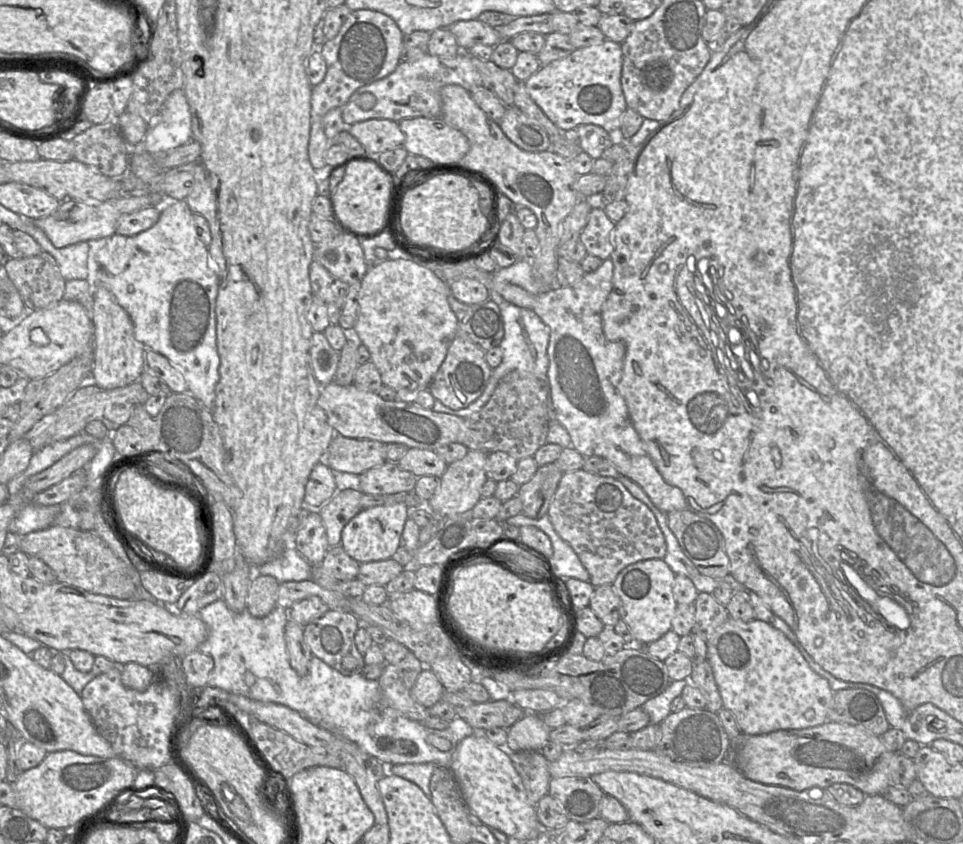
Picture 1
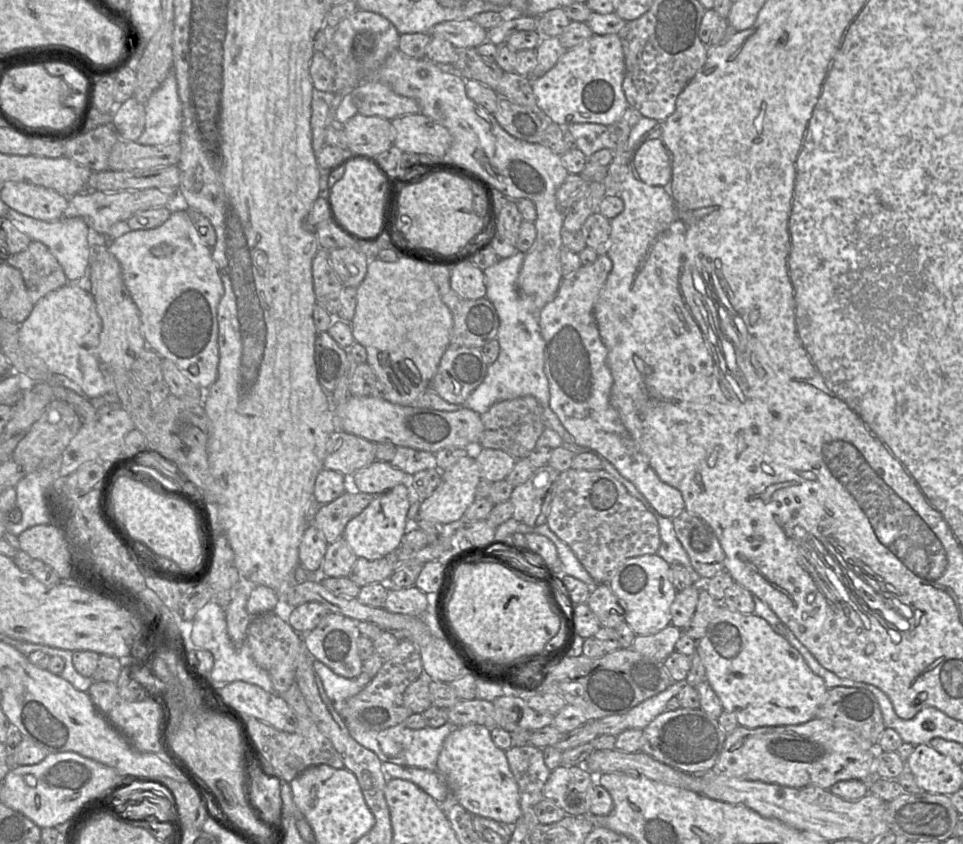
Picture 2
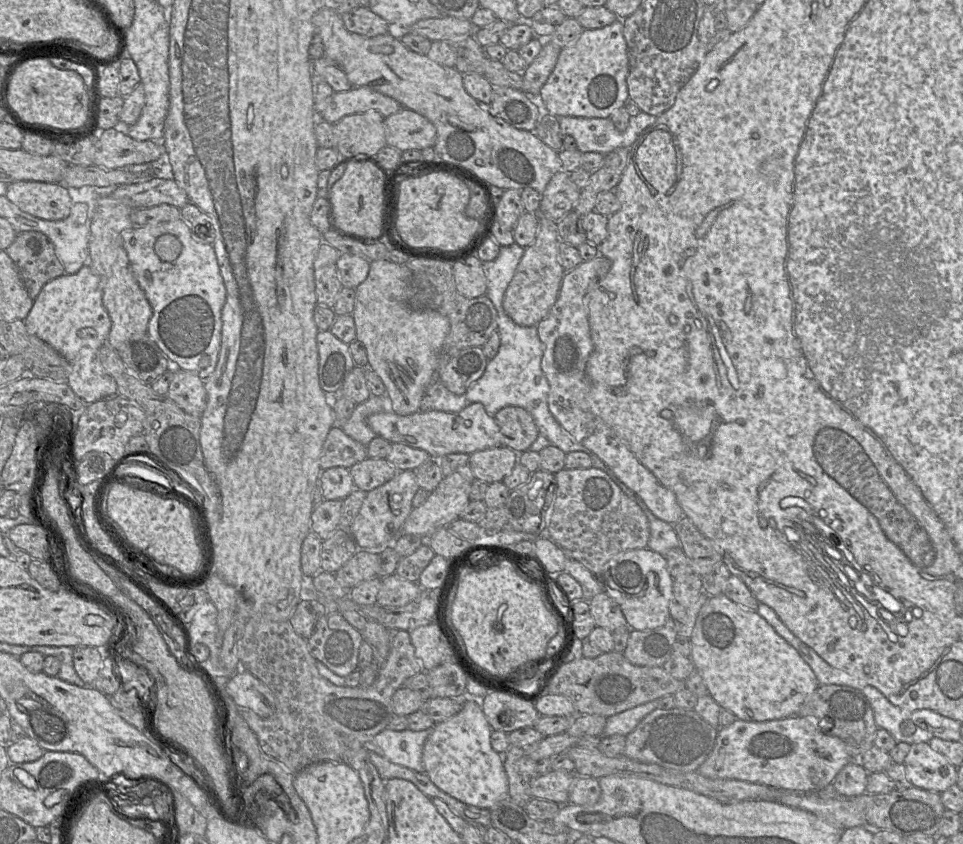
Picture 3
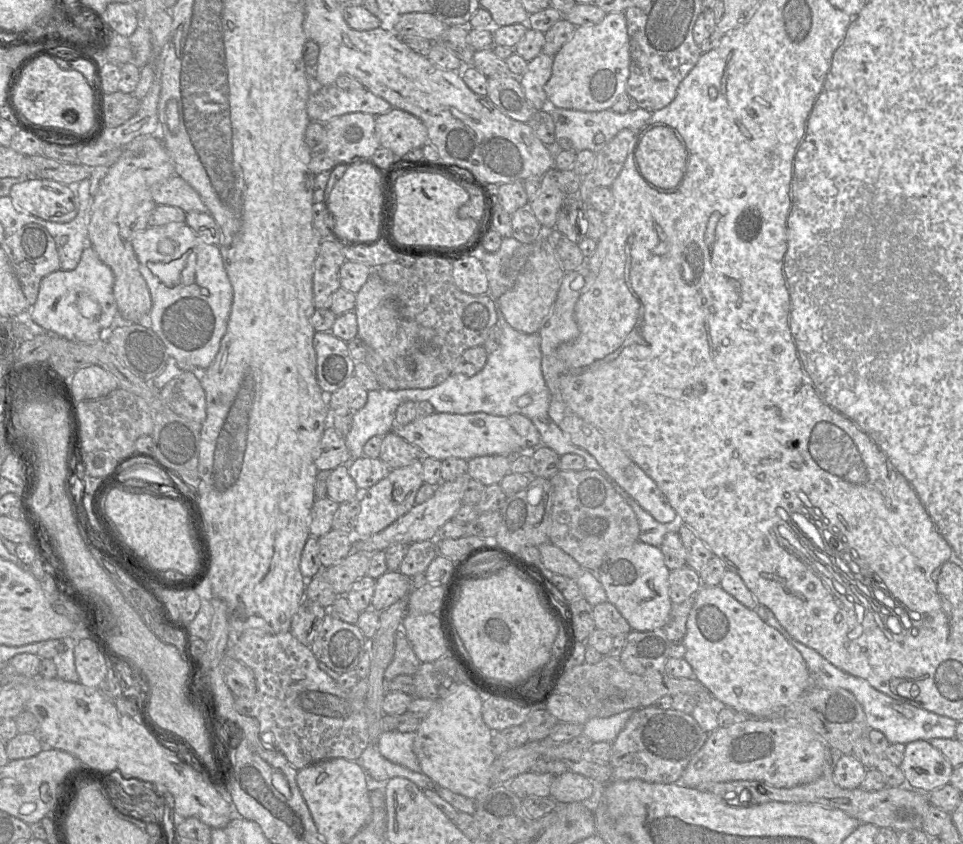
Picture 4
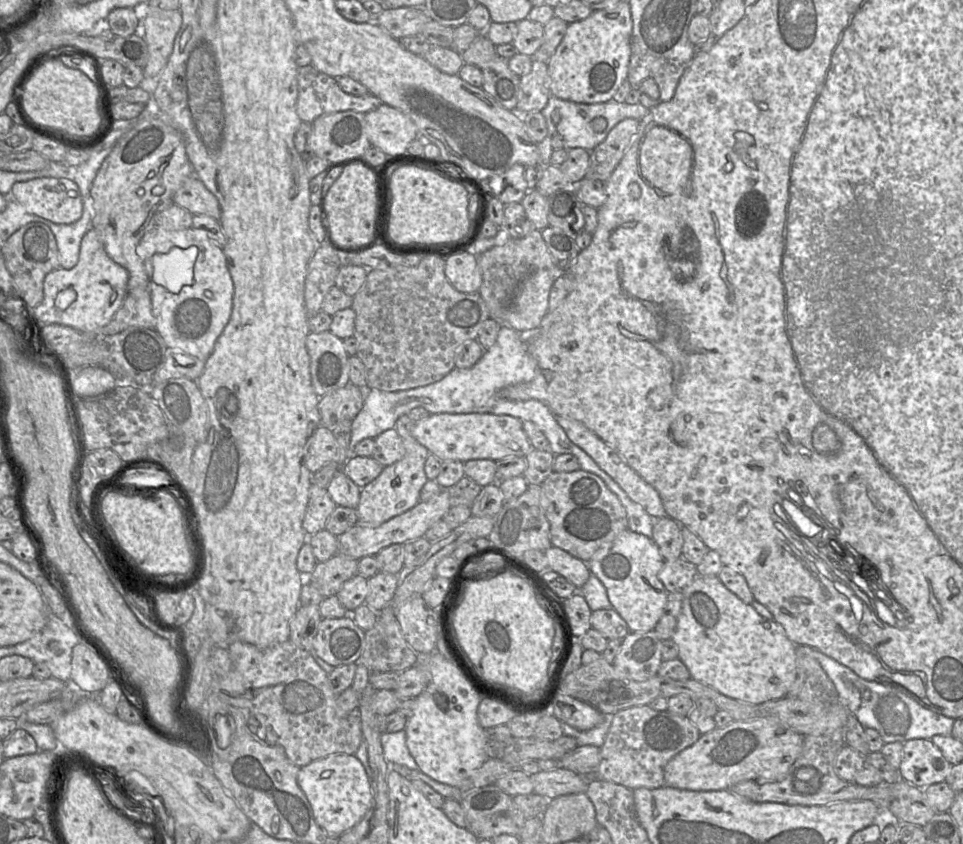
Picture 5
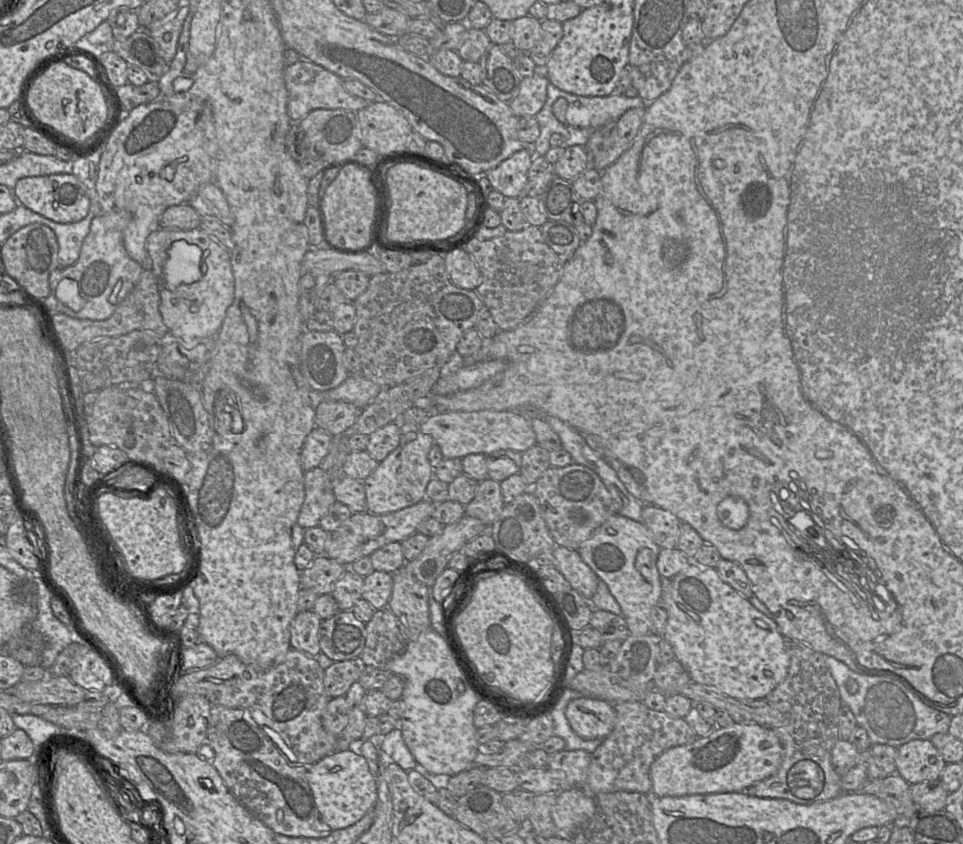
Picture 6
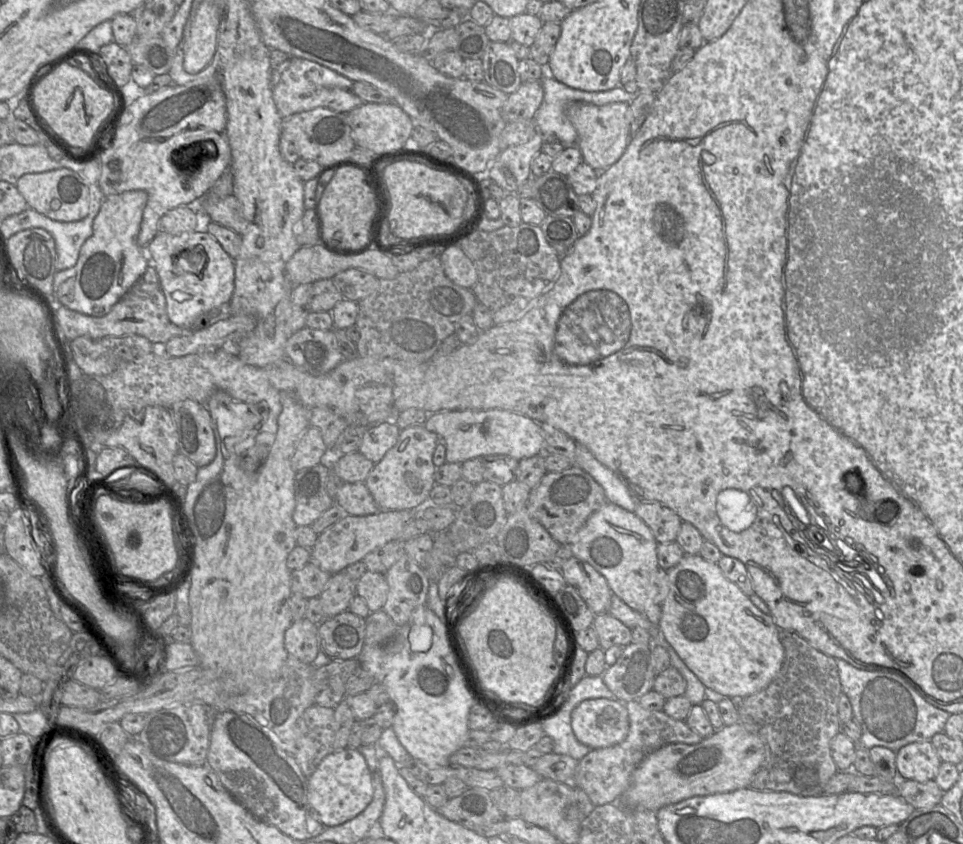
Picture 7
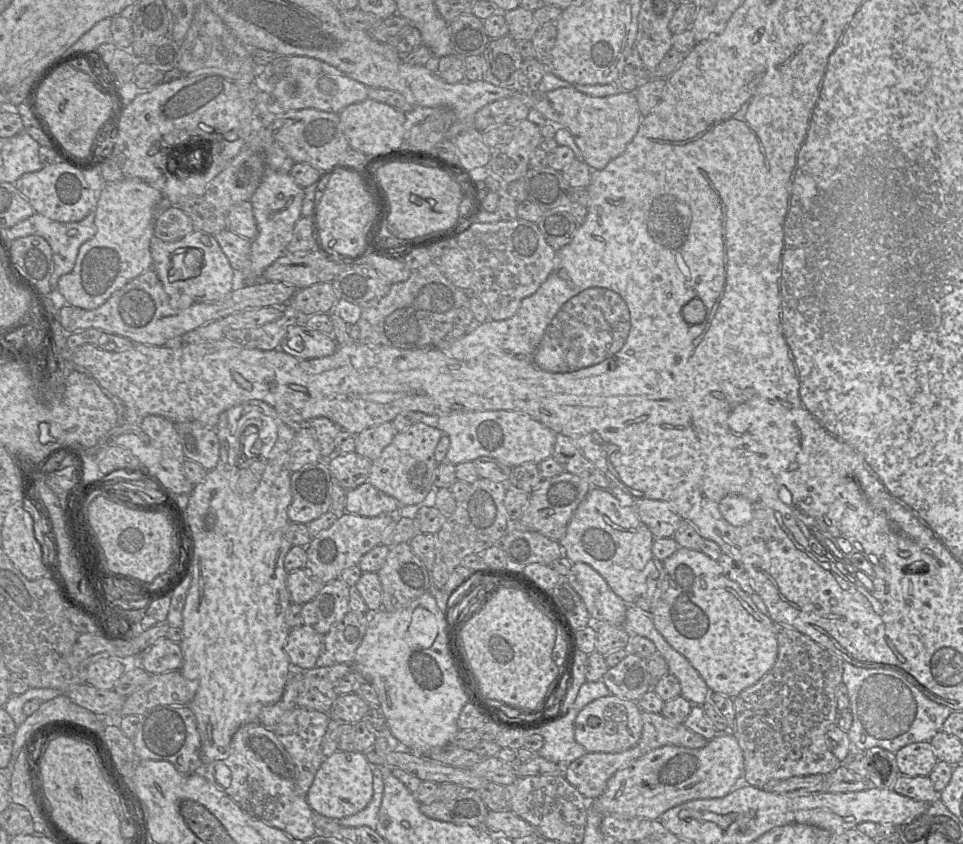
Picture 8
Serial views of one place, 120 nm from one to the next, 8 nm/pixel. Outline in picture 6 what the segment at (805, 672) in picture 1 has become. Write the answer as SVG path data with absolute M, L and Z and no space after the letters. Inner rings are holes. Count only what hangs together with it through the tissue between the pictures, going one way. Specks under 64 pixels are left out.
M691 561L688 568L682 570L672 579L662 578L662 601L668 613L668 619L663 637L672 646L676 659L682 664L692 681L709 686L719 692L738 700L760 700L771 693L787 676L790 666L789 656L785 649L785 638L782 636L774 620L755 609L750 601L725 583L717 570L711 567L703 567L695 561Z

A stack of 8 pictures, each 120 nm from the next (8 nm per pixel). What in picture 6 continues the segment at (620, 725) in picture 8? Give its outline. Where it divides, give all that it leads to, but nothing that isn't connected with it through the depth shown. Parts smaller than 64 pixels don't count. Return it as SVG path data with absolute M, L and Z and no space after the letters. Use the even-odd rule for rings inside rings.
M589 697L571 700L565 715L572 730L584 740L605 739L616 723L613 704Z

